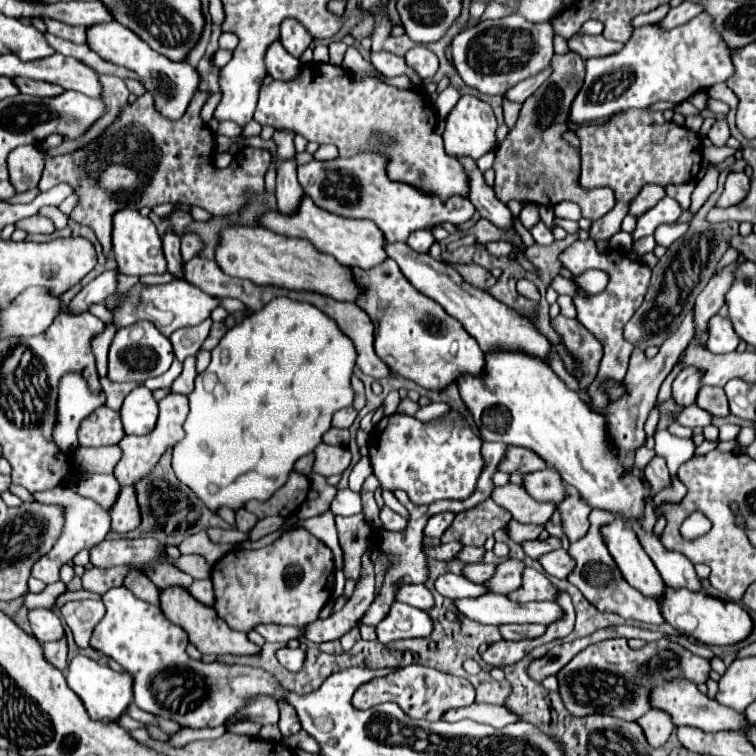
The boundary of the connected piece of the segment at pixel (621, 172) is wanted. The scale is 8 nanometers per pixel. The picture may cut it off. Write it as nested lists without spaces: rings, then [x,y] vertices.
[[[652,109],[618,111],[602,125],[596,125],[596,123],[578,125],[576,137],[580,139],[580,151],[582,151],[582,175],[580,175],[582,187],[588,187],[588,189],[612,187],[616,193],[616,201],[618,201],[616,207],[608,215],[594,221],[594,225],[590,229],[592,239],[608,241],[614,233],[621,230],[622,219],[628,215],[628,205],[640,193],[642,185],[646,185],[646,183],[656,183],[656,185],[688,183],[698,175],[698,171],[702,167],[702,143],[700,143],[698,133],[666,121],[662,111],[652,111]]]

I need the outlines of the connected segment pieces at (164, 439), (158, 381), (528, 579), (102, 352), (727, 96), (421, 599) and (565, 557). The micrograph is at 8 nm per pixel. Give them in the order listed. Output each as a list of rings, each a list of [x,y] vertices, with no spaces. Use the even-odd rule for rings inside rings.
[[[170,393],[168,397],[164,397],[160,401],[160,417],[156,423],[156,429],[150,435],[126,435],[118,445],[122,449],[122,459],[114,469],[114,475],[118,479],[120,485],[134,485],[136,479],[142,479],[144,475],[148,475],[148,471],[152,471],[152,467],[158,463],[160,455],[168,449],[174,447],[176,441],[180,441],[184,437],[184,429],[182,423],[188,415],[188,397],[180,395],[180,393]]]
[[[174,361],[174,363],[172,363],[172,367],[170,367],[164,375],[158,375],[158,377],[148,379],[144,385],[146,385],[150,391],[160,389],[160,387],[168,387],[168,385],[172,385],[172,383],[174,383],[174,379],[180,375],[180,371],[182,371],[182,363],[180,363],[180,361]]]
[[[526,567],[522,587],[512,591],[508,597],[516,599],[520,603],[524,603],[524,601],[554,601],[558,597],[558,589],[548,581],[546,575],[538,573],[532,567]]]
[[[108,325],[104,329],[104,333],[100,333],[96,339],[92,339],[92,351],[96,357],[96,369],[98,369],[100,377],[104,377],[108,373],[108,347],[114,339],[114,333],[116,333],[116,327]]]
[[[718,83],[716,87],[710,87],[708,93],[712,95],[712,99],[720,99],[720,101],[728,103],[732,109],[737,109],[739,101],[736,99],[736,95],[726,87],[726,83]]]
[[[404,585],[396,593],[396,599],[402,603],[408,603],[412,607],[418,607],[422,611],[430,611],[434,607],[434,597],[426,589],[426,585]]]
[[[560,549],[560,551],[552,551],[548,555],[544,555],[544,559],[540,559],[542,567],[546,569],[548,575],[554,575],[558,579],[568,579],[568,575],[574,571],[576,561],[570,557],[568,551]]]

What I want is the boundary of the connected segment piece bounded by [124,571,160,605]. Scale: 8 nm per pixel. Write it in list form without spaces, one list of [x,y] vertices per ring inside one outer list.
[[[128,573],[126,575],[126,579],[124,579],[124,587],[126,589],[130,589],[138,599],[142,599],[142,601],[148,601],[148,603],[154,603],[154,605],[158,605],[160,601],[158,601],[158,593],[160,593],[160,589],[144,575],[144,573],[140,573],[140,579],[138,579],[138,573]]]

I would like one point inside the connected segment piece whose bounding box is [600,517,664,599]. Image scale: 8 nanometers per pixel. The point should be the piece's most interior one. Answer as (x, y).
(636, 568)

